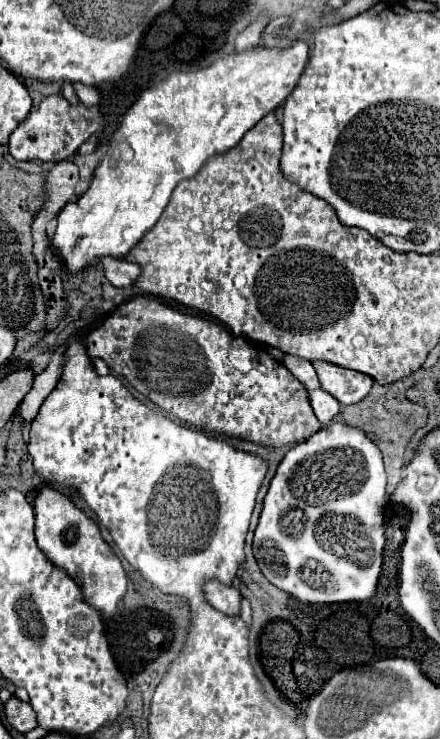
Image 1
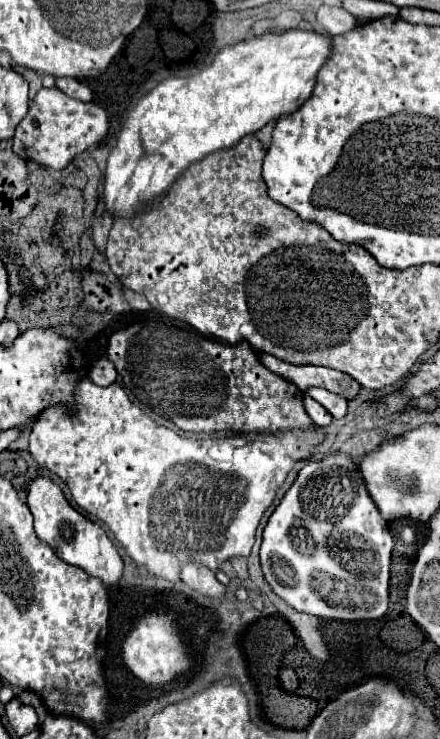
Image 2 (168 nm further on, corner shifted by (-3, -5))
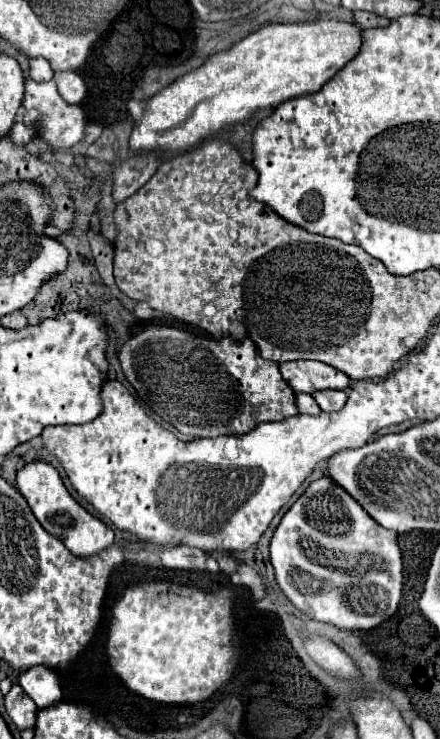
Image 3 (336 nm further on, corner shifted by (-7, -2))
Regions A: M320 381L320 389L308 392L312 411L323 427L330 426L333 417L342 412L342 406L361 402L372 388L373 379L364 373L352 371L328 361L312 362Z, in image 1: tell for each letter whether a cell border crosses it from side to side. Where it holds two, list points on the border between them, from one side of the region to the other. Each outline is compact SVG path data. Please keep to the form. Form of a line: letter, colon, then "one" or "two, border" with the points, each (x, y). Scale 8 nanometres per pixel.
A: two, border (320, 388), (329, 392), (342, 405)

